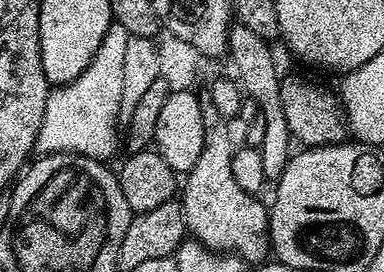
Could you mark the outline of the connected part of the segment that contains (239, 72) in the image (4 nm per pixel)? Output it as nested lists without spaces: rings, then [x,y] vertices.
[[[232,25],[227,41],[227,54],[235,65],[234,77],[243,88],[244,95],[249,96],[259,105],[258,113],[265,120],[265,140],[261,140],[259,151],[265,167],[265,176],[269,180],[277,180],[285,172],[285,164],[293,153],[293,137],[289,123],[285,118],[285,108],[282,107],[281,92],[279,91],[281,75],[275,67],[275,58],[271,55],[272,47],[261,36],[249,32],[249,28]]]

